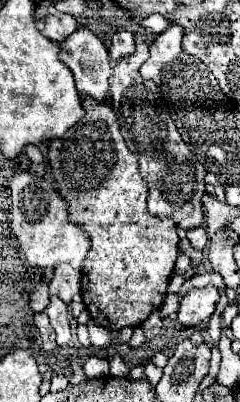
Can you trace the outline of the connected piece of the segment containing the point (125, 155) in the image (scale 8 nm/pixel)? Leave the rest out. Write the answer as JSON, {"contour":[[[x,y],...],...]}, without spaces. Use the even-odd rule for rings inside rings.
{"contour":[[[81,99],[85,115],[61,139],[49,143],[49,165],[57,181],[57,191],[67,199],[73,221],[81,223],[91,239],[89,255],[83,263],[81,295],[89,315],[95,323],[109,331],[121,331],[125,325],[141,325],[167,295],[167,285],[179,255],[177,225],[171,219],[153,217],[147,211],[149,187],[139,173],[139,159],[127,149],[119,131],[119,121],[111,103],[97,103],[97,99]]]}

